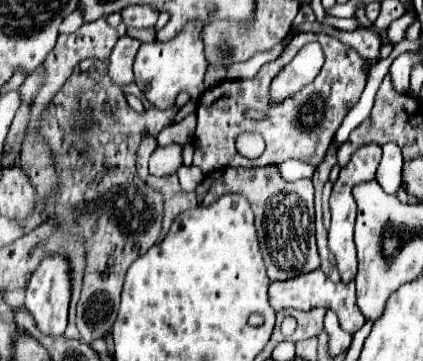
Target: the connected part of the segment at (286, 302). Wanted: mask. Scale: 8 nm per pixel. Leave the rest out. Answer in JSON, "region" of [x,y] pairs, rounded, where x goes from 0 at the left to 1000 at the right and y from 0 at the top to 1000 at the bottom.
{"region":[[[742,745],[723,762],[704,762],[686,778],[643,778],[634,795],[634,828],[638,845],[652,861],[667,856],[714,856],[728,861],[745,850],[771,850],[785,856],[799,873],[799,889],[809,900],[809,911],[827,928],[837,928],[856,900],[861,900],[861,878],[842,845],[842,817],[837,817],[837,784],[785,784],[757,745]]]}

